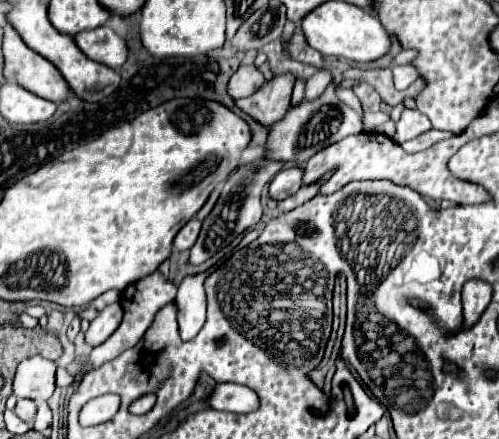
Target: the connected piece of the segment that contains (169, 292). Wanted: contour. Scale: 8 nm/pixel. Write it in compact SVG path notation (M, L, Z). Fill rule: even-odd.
M157 271L155 275L147 275L145 279L137 281L135 285L127 287L127 289L123 291L123 297L121 297L121 305L123 305L123 311L125 311L123 323L119 325L119 329L117 329L105 343L101 343L99 347L95 347L95 349L91 351L91 355L89 355L89 367L95 369L95 367L99 367L99 365L103 365L103 363L107 363L107 361L119 357L123 351L135 347L135 345L143 339L145 331L151 327L151 323L153 323L157 311L159 311L163 305L171 303L171 301L175 299L175 295L177 295L177 287L175 287L171 281L167 281L159 271Z

